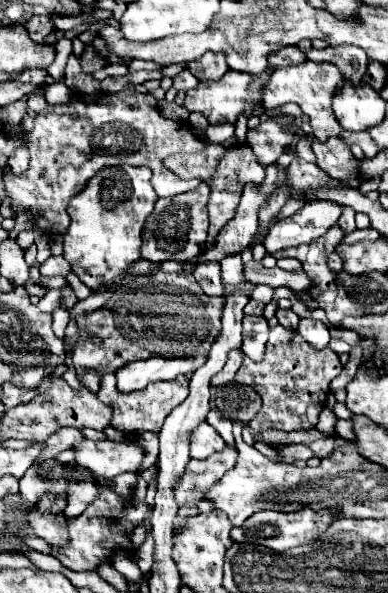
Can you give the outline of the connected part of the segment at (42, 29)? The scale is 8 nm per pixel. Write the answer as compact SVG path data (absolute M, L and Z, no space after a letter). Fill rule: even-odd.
M34 16L32 20L28 20L26 26L28 26L28 30L30 30L30 38L36 40L36 42L42 42L44 36L54 30L54 26L52 26L50 22L42 22L42 20L38 20L38 16ZM48 28L50 28L50 30L48 30Z

